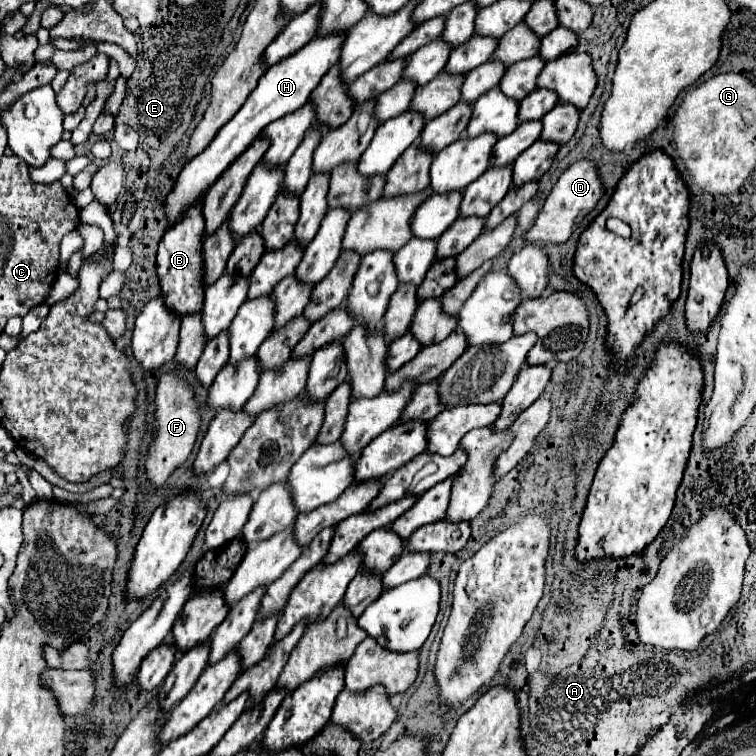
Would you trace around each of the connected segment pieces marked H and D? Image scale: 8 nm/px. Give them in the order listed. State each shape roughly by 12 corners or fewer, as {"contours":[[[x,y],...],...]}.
{"contours":[[[345,31],[271,65],[239,113],[181,171],[169,225],[269,123],[309,101]],[[597,165],[555,183],[527,243],[565,243],[603,197]]]}

